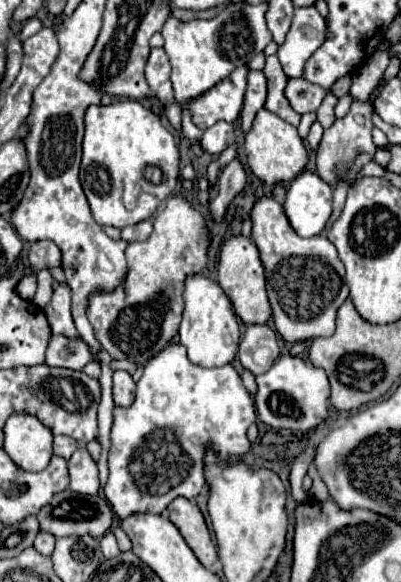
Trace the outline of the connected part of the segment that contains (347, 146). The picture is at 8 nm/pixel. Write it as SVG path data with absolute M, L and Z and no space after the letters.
M374 89L372 97L368 101L354 101L350 111L342 119L336 119L336 123L324 131L320 149L316 153L316 173L332 187L336 185L336 181L340 177L344 177L348 183L354 183L356 171L360 171L362 165L366 165L368 161L374 159L376 145L372 141L372 129L374 129L374 125L372 125L374 105L372 103L374 103L376 95L378 95L378 89Z

